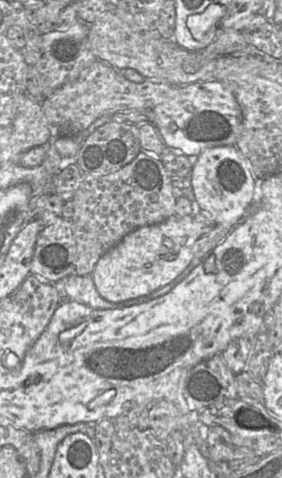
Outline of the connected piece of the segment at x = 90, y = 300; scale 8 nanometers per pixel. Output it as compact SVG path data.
M200 260L191 261L183 272L180 273L171 283L158 288L145 296L140 296L120 303L109 302L102 298L99 295L91 276L79 276L72 274L64 278L62 281L64 282L64 288L67 293L68 300L97 310L124 308L142 304L167 294L177 284L184 280L199 263Z

